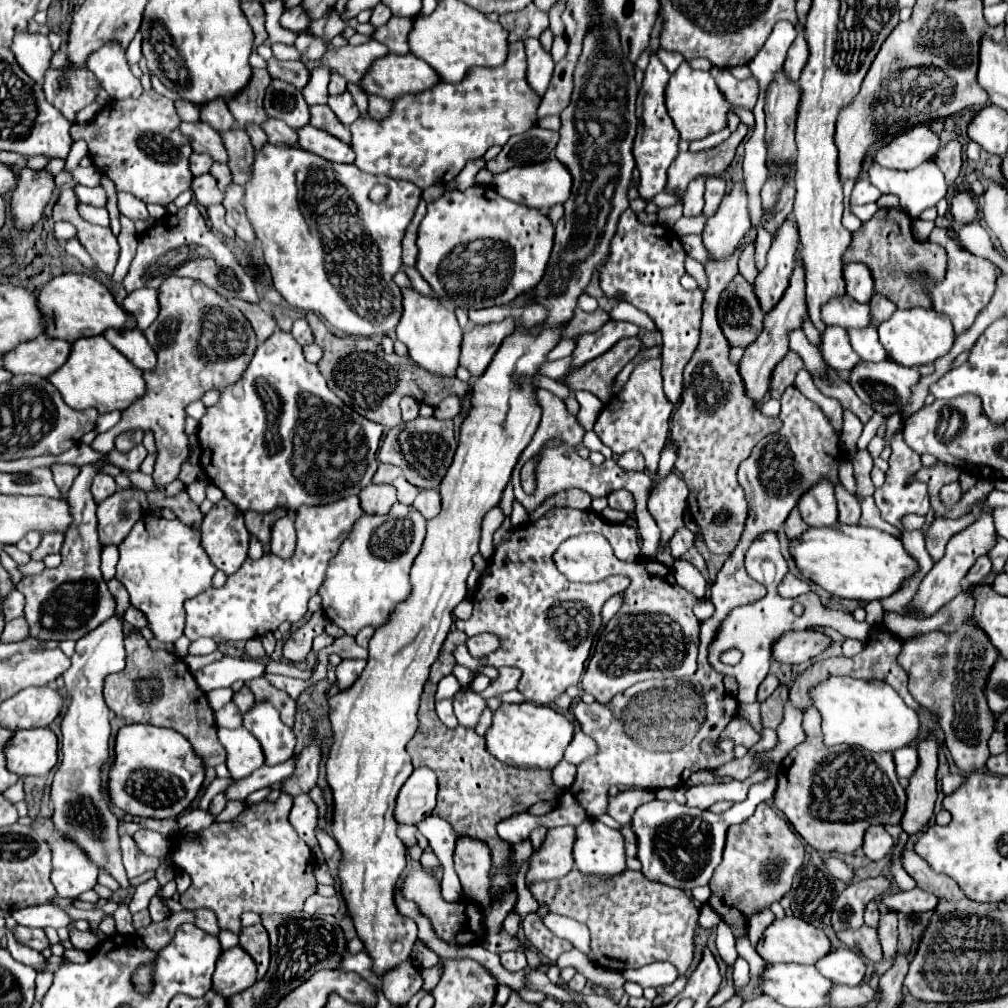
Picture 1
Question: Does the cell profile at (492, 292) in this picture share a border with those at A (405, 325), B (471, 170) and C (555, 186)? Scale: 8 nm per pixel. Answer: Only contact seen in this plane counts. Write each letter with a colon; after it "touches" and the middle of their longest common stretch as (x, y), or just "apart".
A: touches (444, 302)
B: touches (465, 189)
C: touches (516, 201)

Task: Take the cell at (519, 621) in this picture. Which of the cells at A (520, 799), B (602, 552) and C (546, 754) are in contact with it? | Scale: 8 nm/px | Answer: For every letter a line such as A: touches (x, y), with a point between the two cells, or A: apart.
A: touches (453, 652)
B: touches (557, 548)
C: touches (538, 703)

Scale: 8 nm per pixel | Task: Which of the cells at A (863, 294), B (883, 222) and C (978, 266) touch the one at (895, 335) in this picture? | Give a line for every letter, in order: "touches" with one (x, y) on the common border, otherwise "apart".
A: apart
B: touches (914, 307)
C: touches (947, 317)

